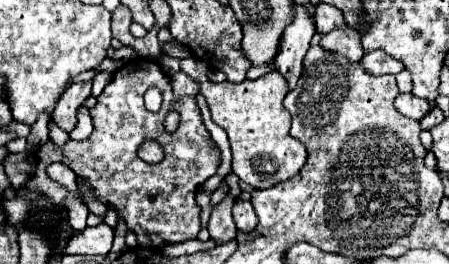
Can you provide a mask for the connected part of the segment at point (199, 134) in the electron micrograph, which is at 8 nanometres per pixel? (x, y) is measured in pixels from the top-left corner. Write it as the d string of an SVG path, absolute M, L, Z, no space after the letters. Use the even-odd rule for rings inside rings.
M134 58L114 72L112 82L98 96L98 104L90 110L90 116L94 132L86 142L66 142L58 148L48 140L36 152L38 168L26 186L44 192L54 206L64 208L66 190L46 174L50 162L64 162L84 178L88 186L92 186L98 200L120 212L120 218L128 222L128 228L138 234L140 246L162 246L162 242L184 242L196 238L200 232L200 206L194 202L194 194L216 174L220 166L220 150L202 124L194 96L174 100L170 78L160 64L148 62L146 58ZM152 86L164 92L164 104L158 112L148 112L144 106L144 94ZM170 110L180 114L180 124L174 132L166 132L164 128L164 118ZM148 140L162 146L162 162L148 164L138 156L138 150Z

